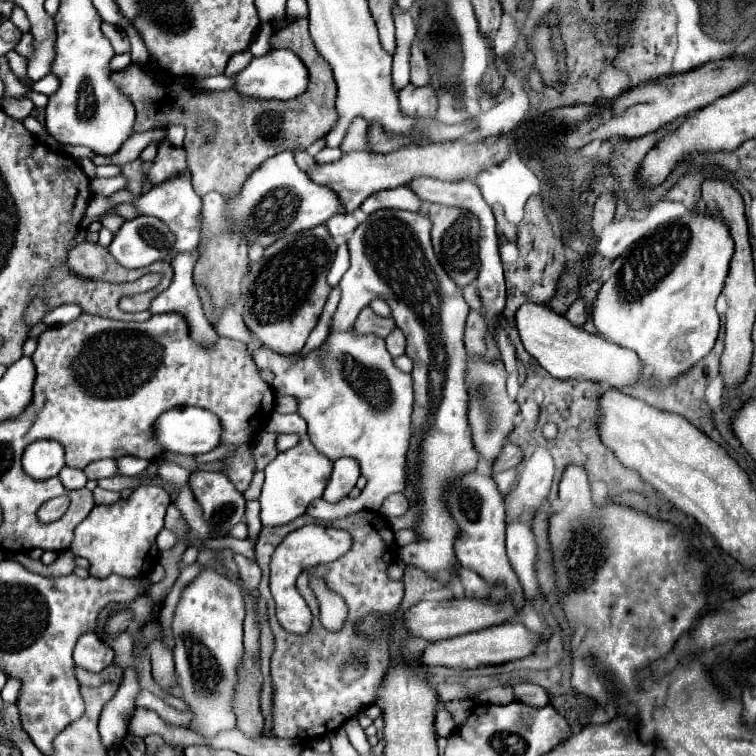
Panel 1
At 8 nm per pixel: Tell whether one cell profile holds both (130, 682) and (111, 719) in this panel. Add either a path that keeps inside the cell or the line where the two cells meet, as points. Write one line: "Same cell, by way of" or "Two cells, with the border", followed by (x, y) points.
Same cell, by way of (121, 701)

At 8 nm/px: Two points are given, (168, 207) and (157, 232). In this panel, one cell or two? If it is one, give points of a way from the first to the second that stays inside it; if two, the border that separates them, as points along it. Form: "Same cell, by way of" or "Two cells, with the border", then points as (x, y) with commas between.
Two cells, with the border (140, 215), (153, 216), (162, 220), (176, 237), (172, 251), (163, 261)

